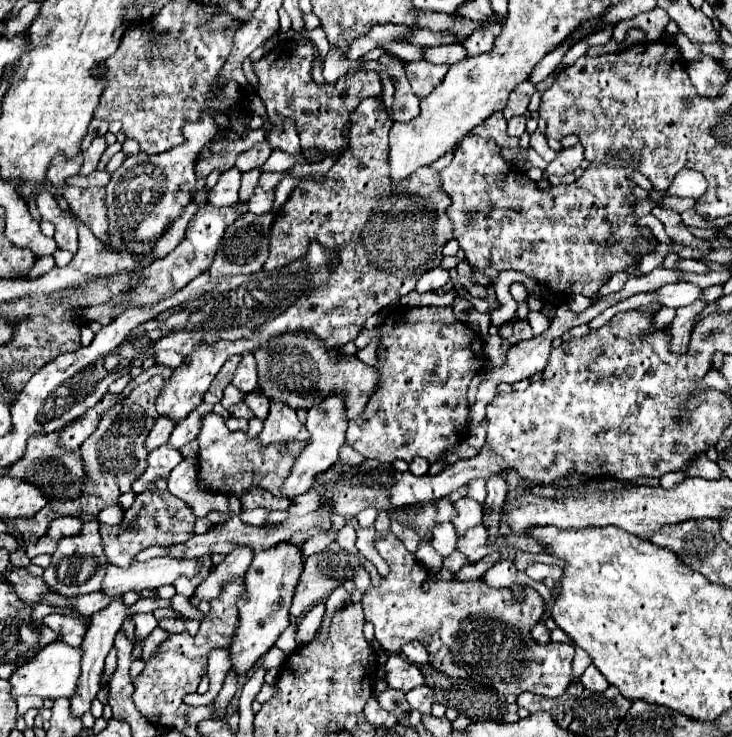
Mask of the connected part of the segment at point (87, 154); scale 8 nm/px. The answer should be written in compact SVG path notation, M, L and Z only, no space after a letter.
M98 136L98 138L94 138L94 140L92 140L90 148L82 152L84 162L82 162L82 168L80 168L80 172L78 172L80 176L86 176L86 174L90 174L90 172L94 172L94 170L96 170L98 160L100 160L100 156L102 156L104 148L106 148L106 140L104 140L102 136Z

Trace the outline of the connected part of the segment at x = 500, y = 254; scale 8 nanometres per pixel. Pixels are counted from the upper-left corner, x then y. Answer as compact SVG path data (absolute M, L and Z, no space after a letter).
M468 134L468 138L464 138L464 142L460 142L454 150L450 166L440 170L440 188L452 200L446 210L454 228L452 238L460 244L460 250L464 250L468 264L482 272L490 282L494 282L504 270L516 270L532 276L554 294L564 294L564 298L572 298L576 294L592 298L612 274L638 266L640 258L654 252L660 244L656 238L644 238L640 234L640 226L636 224L636 184L630 180L630 174L636 170L638 160L634 156L630 156L628 164L624 164L624 160L608 150L606 162L592 162L582 176L576 178L576 182L568 186L546 186L542 192L526 176L526 172L518 168L512 170L512 164L502 158L500 146L492 138Z

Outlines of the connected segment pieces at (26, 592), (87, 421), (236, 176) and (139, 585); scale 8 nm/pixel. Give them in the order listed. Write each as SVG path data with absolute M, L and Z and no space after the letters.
M25 568L13 570L8 576L7 581L14 586L16 594L22 600L32 604L45 604L46 594L52 592L45 584L42 576L33 577Z
M104 394L104 398L88 412L84 412L80 418L76 418L74 422L70 422L60 438L60 446L66 446L66 450L70 448L78 448L82 446L82 442L96 430L96 424L102 416L104 410L108 410L114 402L118 402L118 394Z
M230 168L220 176L218 184L208 192L208 204L216 208L232 206L234 202L238 202L238 188L240 188L240 172L236 168Z
M160 556L148 562L132 562L130 568L118 568L108 564L102 592L110 596L126 594L130 590L154 590L164 584L174 584L178 576L194 578L200 574L198 558L170 558Z

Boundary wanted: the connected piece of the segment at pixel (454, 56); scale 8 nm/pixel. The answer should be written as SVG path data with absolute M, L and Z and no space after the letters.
M448 44L448 46L434 46L434 48L426 48L424 52L424 60L432 62L432 64L456 64L460 60L466 58L466 48L462 44Z

